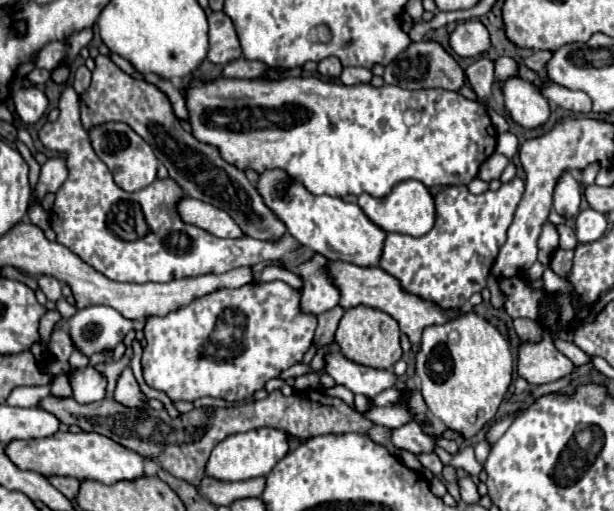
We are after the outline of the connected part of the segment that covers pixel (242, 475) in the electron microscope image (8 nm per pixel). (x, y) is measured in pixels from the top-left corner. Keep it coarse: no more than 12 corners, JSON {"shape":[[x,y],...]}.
{"shape":[[262,427],[214,447],[206,475],[264,477],[286,453],[284,431]]}

